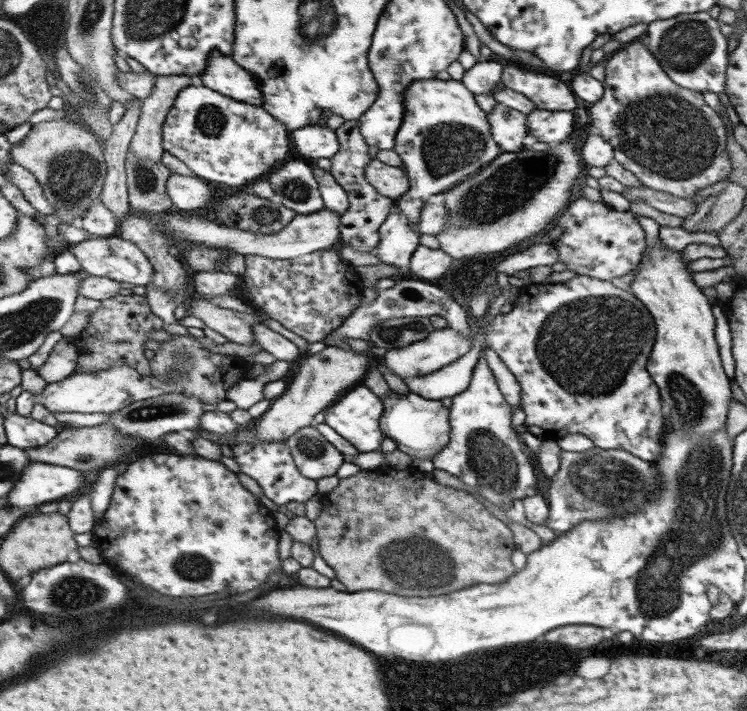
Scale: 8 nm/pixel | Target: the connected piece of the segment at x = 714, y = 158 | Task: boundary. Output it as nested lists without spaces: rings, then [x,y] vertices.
[[[637,41],[627,46],[624,44],[610,54],[602,67],[605,69],[602,97],[588,105],[587,109],[591,128],[611,145],[614,159],[635,175],[640,184],[681,199],[689,199],[701,188],[726,180],[731,170],[725,150],[726,128],[718,111],[705,104],[702,93],[675,84],[661,70],[647,47]]]

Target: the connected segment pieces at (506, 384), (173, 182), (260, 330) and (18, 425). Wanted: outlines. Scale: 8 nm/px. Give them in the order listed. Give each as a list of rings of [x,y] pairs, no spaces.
[[[485,347],[481,353],[487,366],[491,369],[507,406],[509,406],[510,410],[521,409],[521,394],[518,380],[515,380],[513,374],[507,370],[505,364],[501,362],[501,359],[490,348]]]
[[[170,174],[165,179],[164,189],[180,211],[201,213],[213,202],[213,194],[197,176]]]
[[[263,320],[257,321],[252,326],[254,342],[259,344],[262,350],[272,354],[277,360],[286,360],[292,362],[299,356],[301,350],[281,334],[269,329],[263,323]]]
[[[12,413],[3,415],[2,418],[6,444],[22,451],[47,444],[58,432],[58,428],[37,422],[29,416],[23,418],[19,417],[19,414]]]

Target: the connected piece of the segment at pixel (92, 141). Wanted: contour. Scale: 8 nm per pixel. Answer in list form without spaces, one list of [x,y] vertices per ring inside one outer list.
[[[63,117],[32,124],[23,140],[9,149],[11,162],[28,170],[42,188],[42,195],[54,209],[61,224],[76,225],[81,216],[100,195],[106,164],[99,138],[79,125]]]

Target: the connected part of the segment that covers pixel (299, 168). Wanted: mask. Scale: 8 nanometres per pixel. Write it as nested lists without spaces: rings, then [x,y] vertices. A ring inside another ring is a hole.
[[[304,159],[281,162],[264,179],[275,192],[276,201],[296,214],[307,214],[322,209],[319,189]]]

